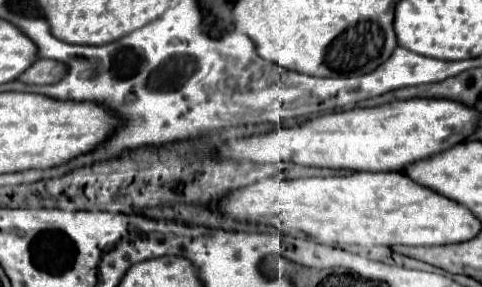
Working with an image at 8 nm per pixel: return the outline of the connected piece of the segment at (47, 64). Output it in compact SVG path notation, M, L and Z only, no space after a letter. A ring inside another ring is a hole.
M39 59L23 77L19 77L23 83L35 83L35 85L47 85L57 83L67 73L67 65L55 59Z

